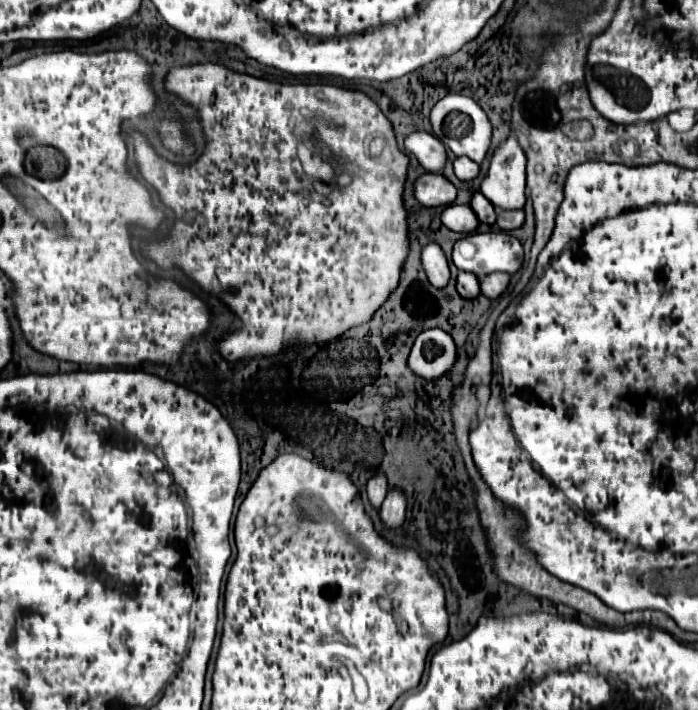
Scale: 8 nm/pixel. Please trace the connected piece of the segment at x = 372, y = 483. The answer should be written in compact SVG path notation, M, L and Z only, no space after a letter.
M374 475L370 481L368 481L368 499L372 503L372 507L380 507L384 497L388 493L388 483L384 479L384 475Z

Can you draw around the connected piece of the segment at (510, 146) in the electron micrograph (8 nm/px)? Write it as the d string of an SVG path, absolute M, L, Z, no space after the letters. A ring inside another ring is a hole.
M514 137L504 141L480 187L496 209L522 209L526 203L526 155Z

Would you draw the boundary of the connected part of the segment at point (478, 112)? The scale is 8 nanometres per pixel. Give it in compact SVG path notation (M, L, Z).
M448 95L436 103L436 107L430 113L430 123L434 129L434 135L456 155L466 155L476 163L482 163L492 139L492 123L482 111L480 105L474 103L474 99L464 95Z

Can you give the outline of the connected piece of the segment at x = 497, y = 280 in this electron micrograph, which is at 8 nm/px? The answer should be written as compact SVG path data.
M492 273L480 279L480 289L482 289L482 295L486 295L488 299L496 299L508 287L508 283L510 283L508 273Z

